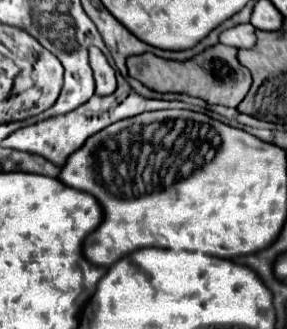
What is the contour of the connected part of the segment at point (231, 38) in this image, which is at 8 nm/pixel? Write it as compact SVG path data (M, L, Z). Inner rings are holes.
M245 23L245 25L237 25L233 29L227 29L221 33L219 41L223 45L229 45L229 47L235 47L235 49L251 49L255 43L257 43L257 37L255 37L255 27L251 23Z

